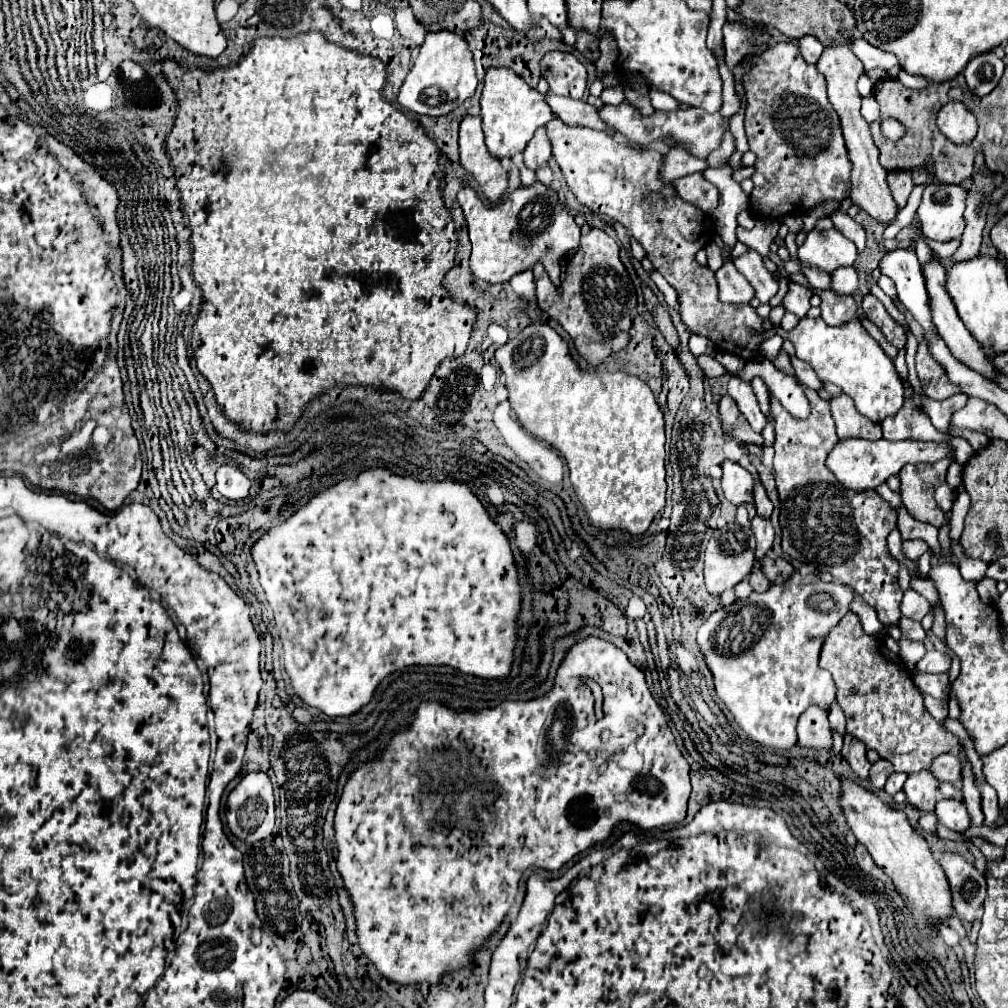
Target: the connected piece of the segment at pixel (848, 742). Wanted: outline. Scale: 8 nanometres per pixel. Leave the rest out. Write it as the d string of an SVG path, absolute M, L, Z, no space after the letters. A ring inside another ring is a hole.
M844 734L844 746L842 746L842 758L848 760L854 776L858 778L868 778L868 770L870 770L870 762L866 758L866 746L864 742L858 742L858 738L852 738L852 734Z

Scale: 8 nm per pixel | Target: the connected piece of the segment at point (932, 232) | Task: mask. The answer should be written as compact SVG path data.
M934 182L924 190L920 208L918 208L918 216L922 220L922 232L926 238L930 240L938 240L938 242L948 242L954 238L960 238L964 232L964 198L966 198L966 190L962 186L954 186L954 184L940 184Z

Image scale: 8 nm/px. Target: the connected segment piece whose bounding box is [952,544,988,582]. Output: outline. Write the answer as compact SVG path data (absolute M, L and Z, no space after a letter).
M952 544L952 548L954 548L954 552L956 552L956 558L960 560L962 578L964 578L964 580L972 580L972 582L982 580L984 574L986 574L986 570L988 570L988 564L982 562L982 560L972 560L972 558L964 556L960 544Z

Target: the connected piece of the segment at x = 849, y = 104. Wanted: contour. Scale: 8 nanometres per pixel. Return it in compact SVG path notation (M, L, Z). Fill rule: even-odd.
M832 46L832 48L824 48L816 68L826 78L828 100L832 102L836 114L840 116L848 158L852 162L850 198L852 198L852 202L856 206L866 210L872 218L890 224L896 218L896 214L898 214L898 204L894 202L894 198L890 194L890 188L888 188L888 182L886 182L886 174L888 172L878 162L878 148L874 146L874 140L870 136L868 122L860 114L860 100L862 98L860 98L860 94L856 90L856 82L864 74L864 66L862 66L862 62L856 58L856 54L848 46Z

